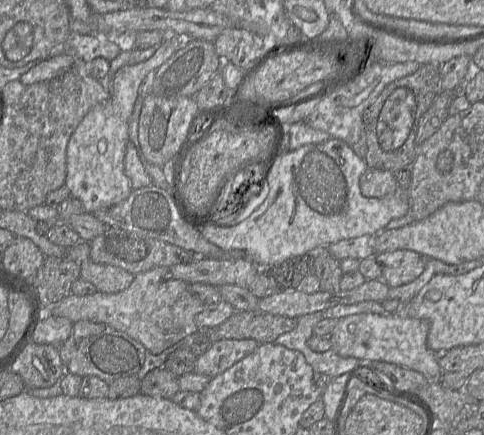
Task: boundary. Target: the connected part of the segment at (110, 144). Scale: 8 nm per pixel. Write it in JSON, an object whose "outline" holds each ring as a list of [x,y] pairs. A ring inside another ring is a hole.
{"outline":[[[171,35],[171,36],[167,36],[167,38],[165,39],[165,41],[159,46],[159,48],[157,49],[157,51],[155,52],[155,54],[149,58],[146,61],[143,61],[141,63],[135,64],[135,65],[129,65],[129,66],[124,66],[122,68],[120,68],[113,77],[110,77],[110,71],[108,74],[108,79],[102,82],[108,83],[108,91],[109,91],[109,98],[105,101],[102,101],[98,104],[96,104],[94,107],[92,107],[89,112],[85,115],[85,117],[82,119],[82,121],[79,123],[79,125],[76,127],[76,129],[74,130],[74,132],[72,133],[69,141],[68,141],[68,145],[66,148],[66,167],[67,167],[67,173],[66,173],[66,179],[65,179],[65,185],[70,189],[71,192],[71,196],[79,199],[84,207],[84,211],[86,211],[87,213],[92,213],[94,214],[96,211],[100,210],[100,209],[104,209],[104,208],[108,208],[111,207],[113,205],[116,205],[120,202],[122,202],[123,200],[127,199],[129,197],[129,195],[131,194],[132,187],[131,187],[131,183],[130,180],[128,178],[128,176],[125,173],[125,169],[124,169],[124,159],[125,159],[125,154],[126,154],[126,147],[127,147],[127,143],[129,141],[129,119],[132,115],[133,112],[133,108],[136,102],[136,99],[138,97],[139,94],[139,89],[140,86],[144,80],[144,78],[147,76],[148,73],[150,73],[151,71],[156,71],[163,63],[165,63],[176,51],[178,51],[179,49],[183,48],[190,40],[195,39],[192,38],[190,36],[187,35]]]}

